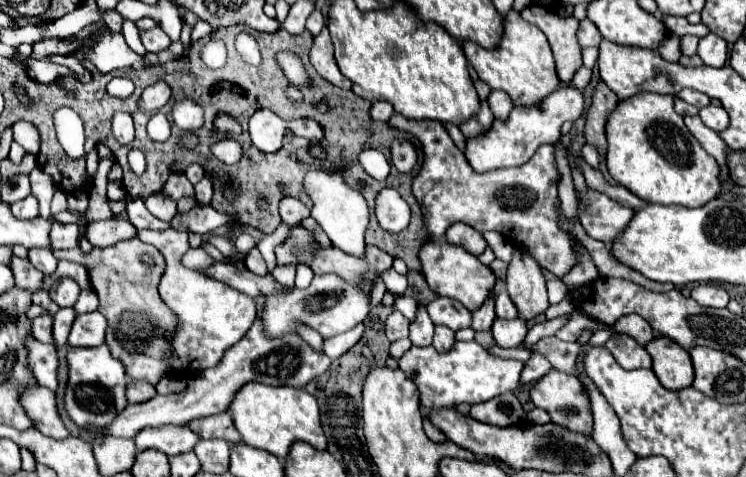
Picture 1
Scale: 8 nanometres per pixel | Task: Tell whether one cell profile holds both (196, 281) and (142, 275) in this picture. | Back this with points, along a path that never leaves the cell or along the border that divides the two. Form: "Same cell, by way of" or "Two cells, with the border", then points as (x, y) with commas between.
Two cells, with the border (157, 249), (160, 250), (166, 259), (166, 269), (163, 278), (160, 280), (158, 290), (162, 300), (169, 306)

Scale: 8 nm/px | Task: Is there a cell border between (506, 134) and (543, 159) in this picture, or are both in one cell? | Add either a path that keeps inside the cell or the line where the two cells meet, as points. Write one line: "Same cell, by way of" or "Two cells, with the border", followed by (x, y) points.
Two cells, with the border (464, 153), (470, 166), (479, 173), (523, 166), (535, 154)

